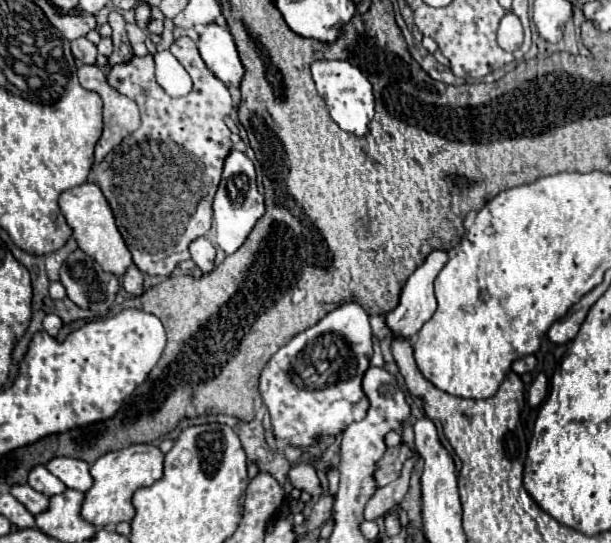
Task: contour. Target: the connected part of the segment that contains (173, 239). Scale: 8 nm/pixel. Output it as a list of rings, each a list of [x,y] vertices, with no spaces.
[[[180,37],[172,43],[170,51],[178,57],[178,61],[184,65],[184,69],[192,77],[192,91],[186,97],[170,97],[154,79],[154,65],[152,55],[146,57],[132,55],[132,59],[114,65],[108,73],[108,83],[118,89],[120,93],[134,99],[142,113],[142,129],[126,137],[112,153],[104,157],[104,161],[96,167],[96,181],[106,197],[106,201],[112,207],[112,213],[116,217],[116,225],[132,253],[134,265],[146,273],[146,275],[158,275],[166,277],[170,275],[178,263],[190,259],[188,245],[200,237],[206,235],[212,225],[212,199],[216,193],[216,187],[220,183],[222,165],[232,149],[230,141],[230,129],[224,123],[224,115],[232,109],[232,99],[228,87],[204,65],[196,43],[190,37]]]

